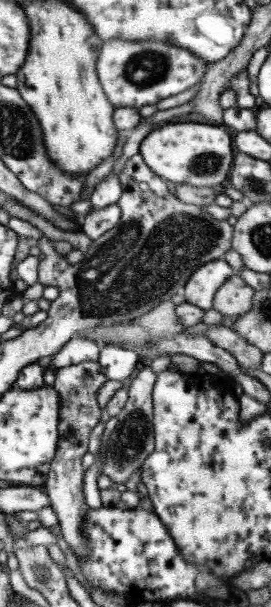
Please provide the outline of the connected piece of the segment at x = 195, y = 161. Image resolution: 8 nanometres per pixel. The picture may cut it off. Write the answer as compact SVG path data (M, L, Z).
M162 124L162 128L152 130L140 142L140 158L146 168L170 182L200 186L200 188L224 188L232 170L232 148L230 136L222 130L220 124Z

